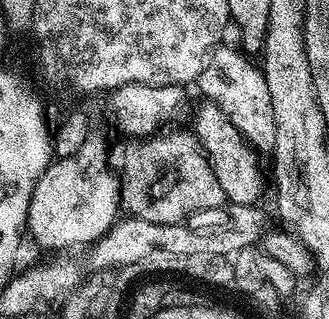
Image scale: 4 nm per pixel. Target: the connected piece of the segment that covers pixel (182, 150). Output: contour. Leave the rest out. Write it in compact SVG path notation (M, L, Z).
M188 130L166 131L127 141L118 171L120 206L129 217L138 220L178 224L195 212L223 205L225 198L195 135Z

